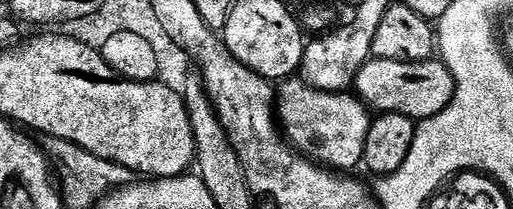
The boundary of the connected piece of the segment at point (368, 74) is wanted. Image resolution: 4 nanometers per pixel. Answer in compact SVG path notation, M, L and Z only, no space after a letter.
M372 57L355 75L353 91L372 112L401 113L410 119L422 121L441 113L451 104L455 82L450 69L441 61L402 63Z

